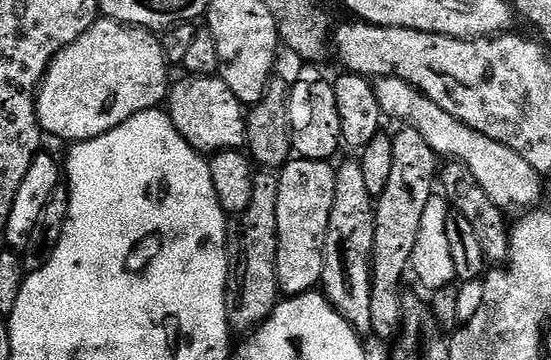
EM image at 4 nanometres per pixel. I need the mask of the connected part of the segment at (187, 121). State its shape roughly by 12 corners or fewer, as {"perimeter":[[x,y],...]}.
{"perimeter":[[183,76],[165,110],[210,156],[246,143],[245,107],[218,76]]}

